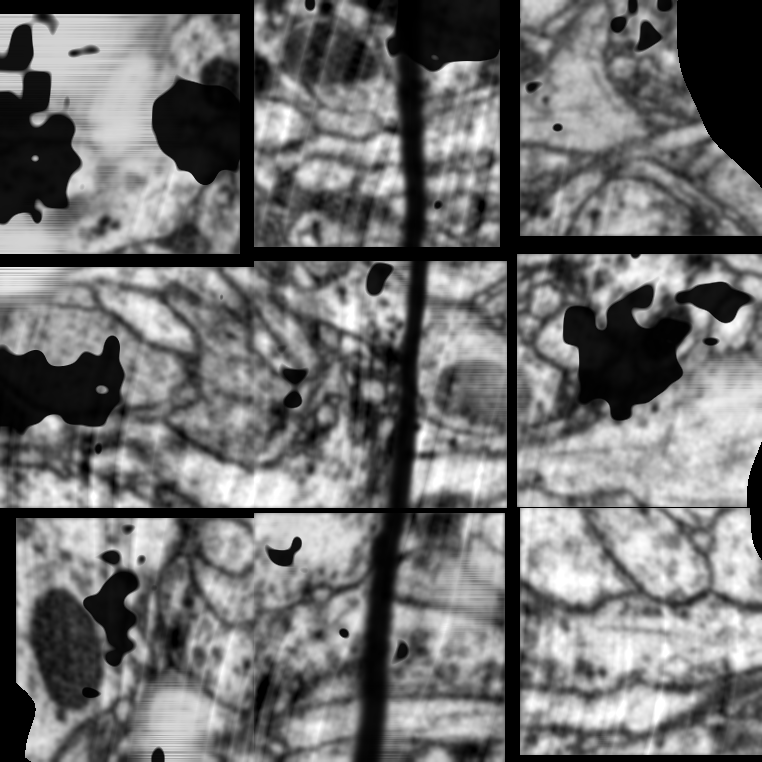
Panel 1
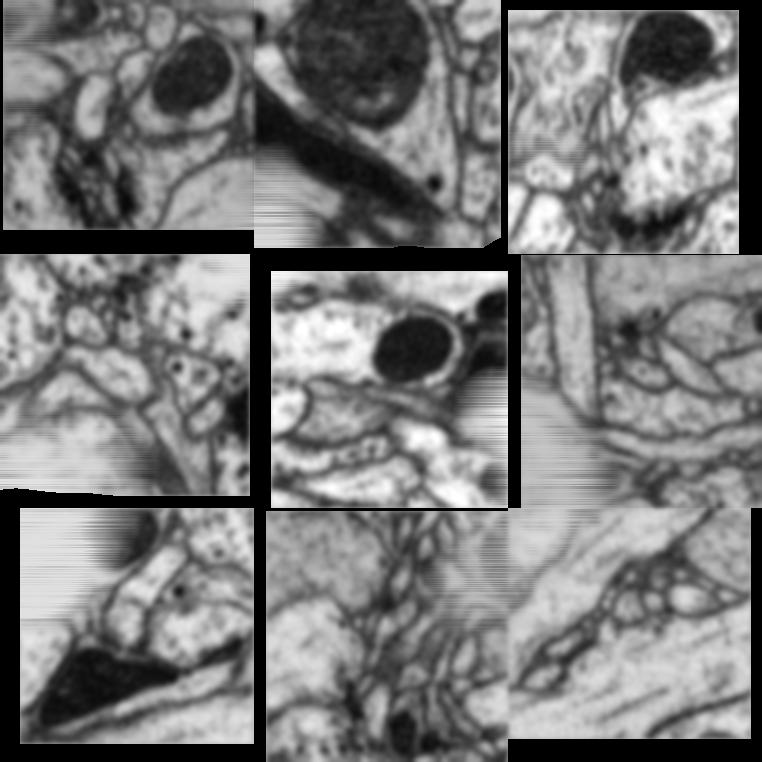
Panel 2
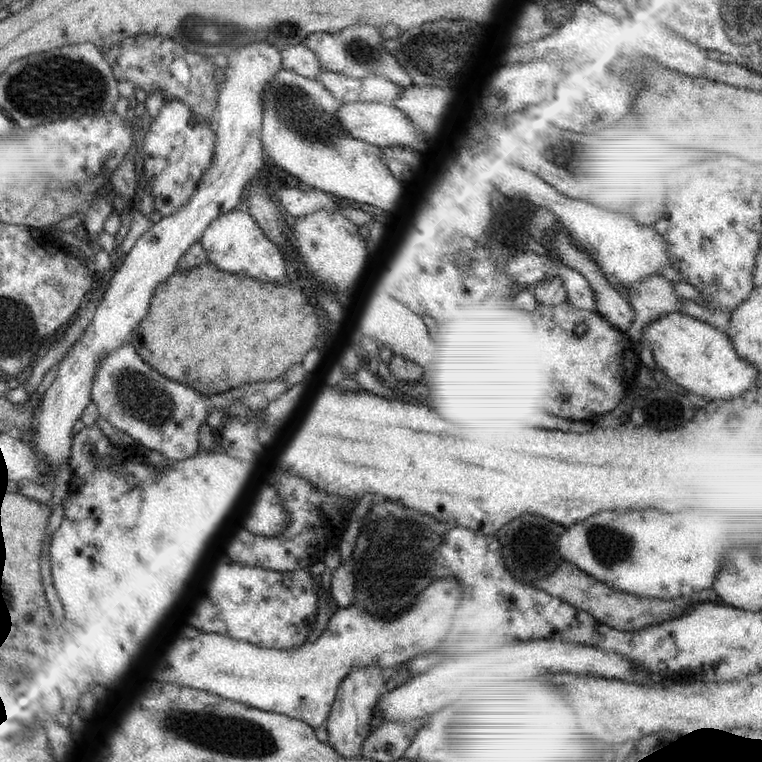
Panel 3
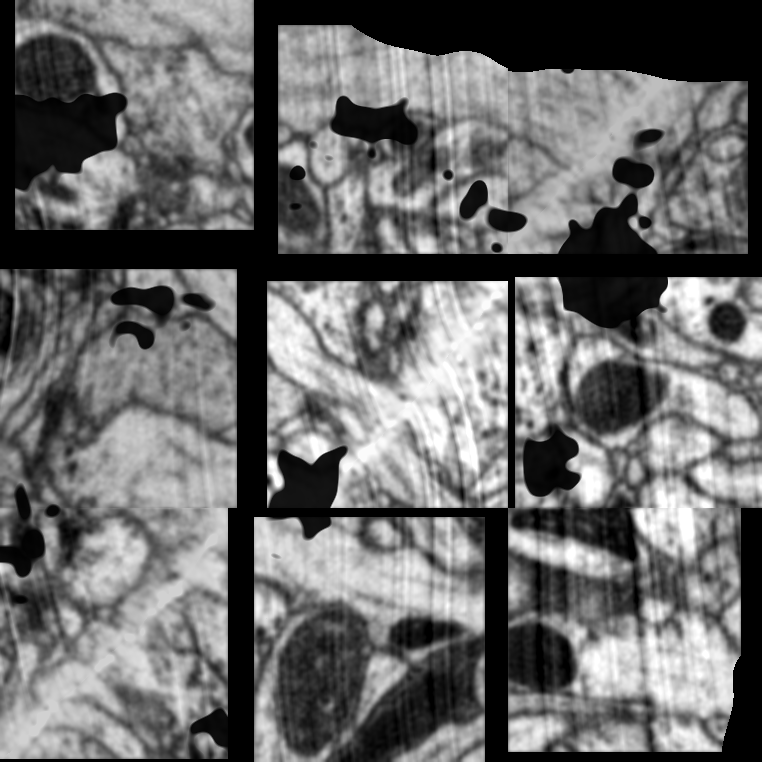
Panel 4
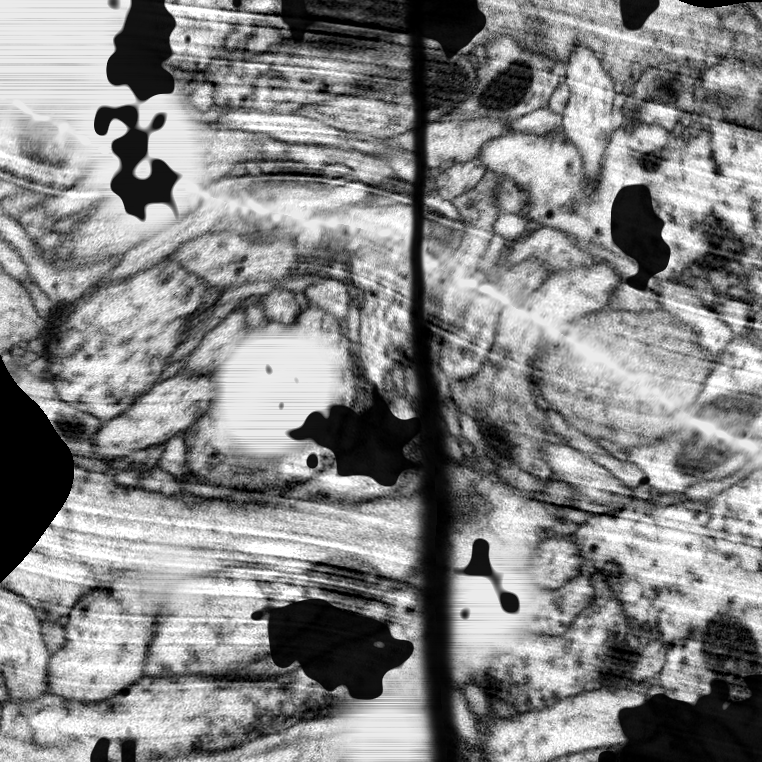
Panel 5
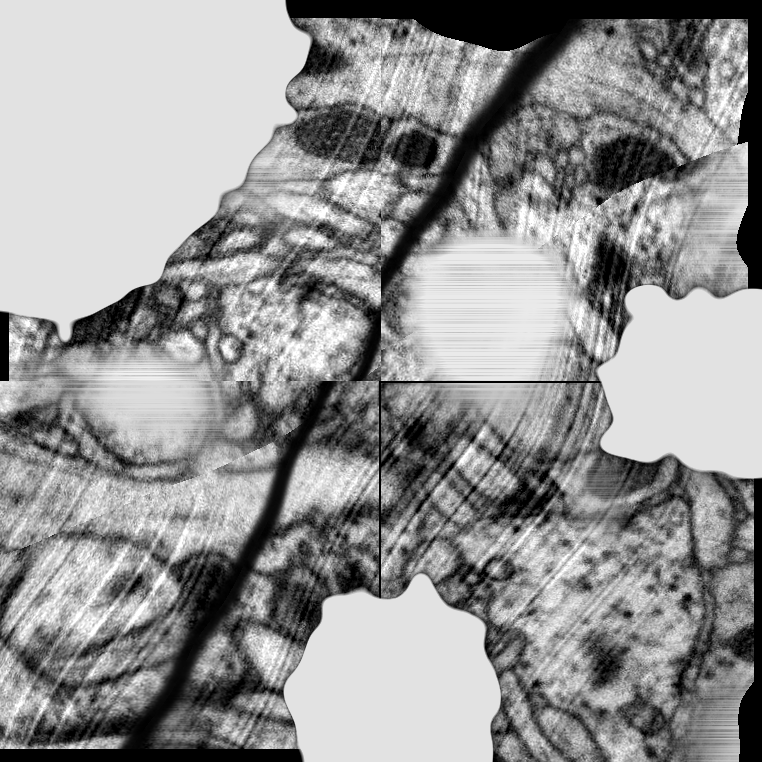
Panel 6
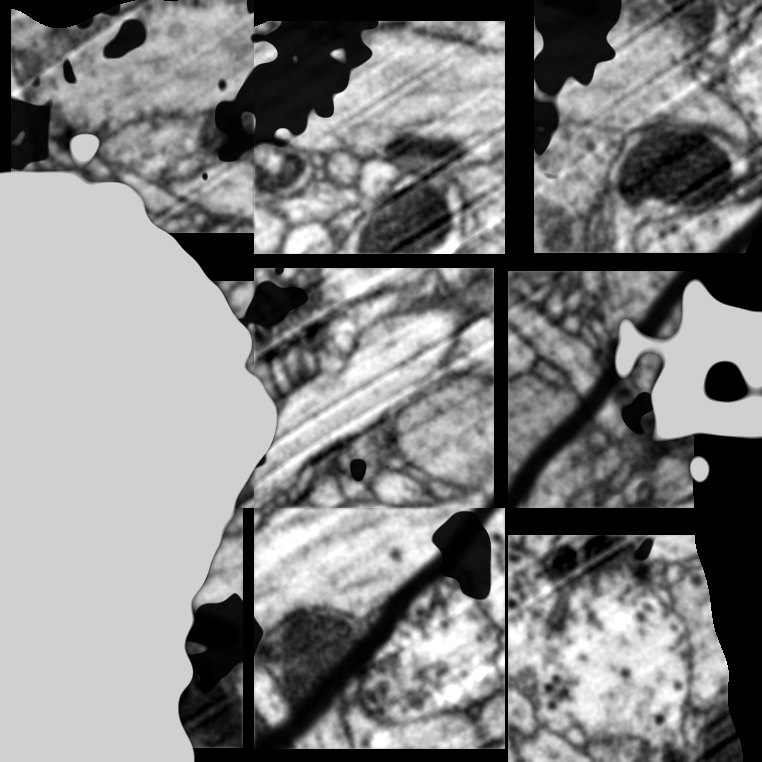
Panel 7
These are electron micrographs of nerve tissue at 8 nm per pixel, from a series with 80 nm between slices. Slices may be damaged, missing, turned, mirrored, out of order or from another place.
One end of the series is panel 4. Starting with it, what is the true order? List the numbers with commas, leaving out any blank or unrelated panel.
4, 2, 7, 3, 6, 5, 1

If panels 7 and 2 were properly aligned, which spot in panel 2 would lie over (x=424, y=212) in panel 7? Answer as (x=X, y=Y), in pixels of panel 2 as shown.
(x=206, y=63)

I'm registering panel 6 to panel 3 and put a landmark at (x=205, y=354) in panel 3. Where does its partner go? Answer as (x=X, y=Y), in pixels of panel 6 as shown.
(x=565, y=422)

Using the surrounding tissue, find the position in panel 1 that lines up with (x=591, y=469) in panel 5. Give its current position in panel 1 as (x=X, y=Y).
(x=146, y=443)

